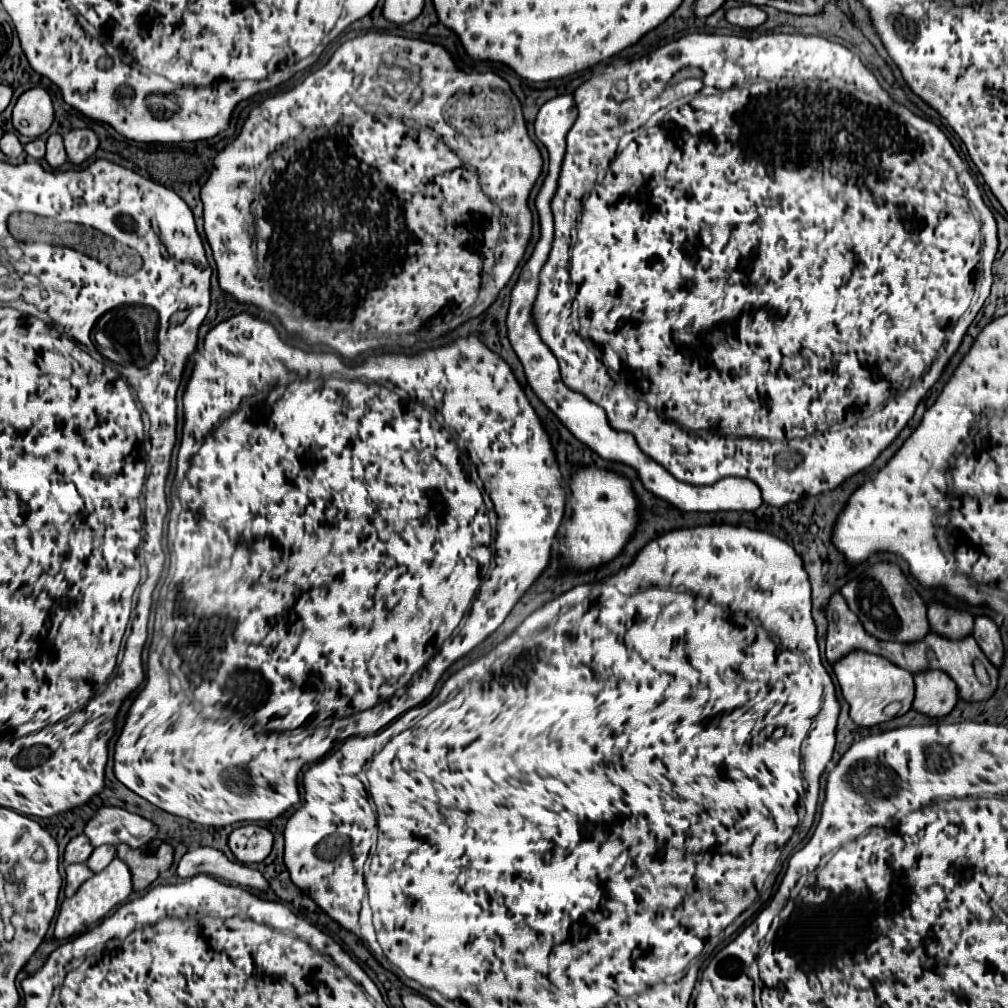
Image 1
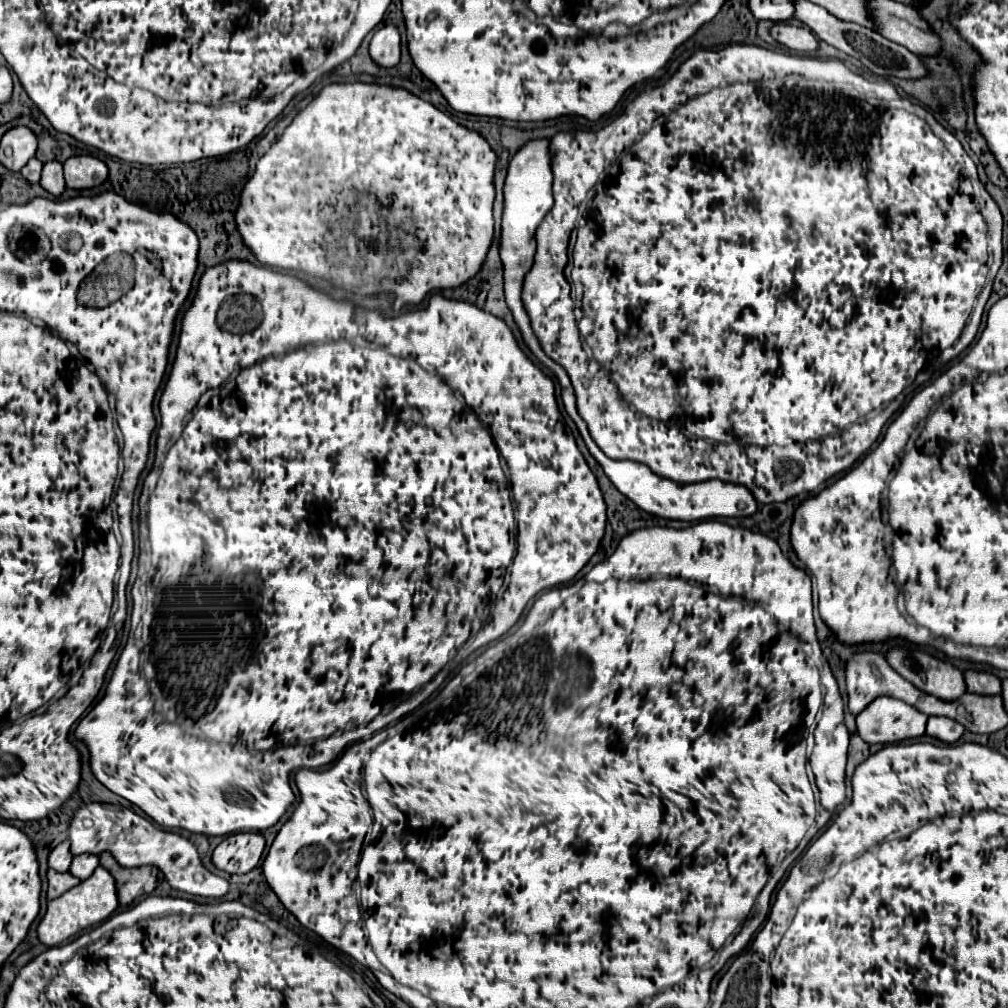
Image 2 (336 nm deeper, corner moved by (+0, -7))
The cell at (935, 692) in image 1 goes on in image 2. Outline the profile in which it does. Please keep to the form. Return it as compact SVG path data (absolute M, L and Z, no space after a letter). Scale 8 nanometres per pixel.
M930 717L928 719L928 727L926 727L926 733L930 737L936 737L940 739L942 743L956 743L962 735L964 735L964 729L960 723L948 719L948 717Z

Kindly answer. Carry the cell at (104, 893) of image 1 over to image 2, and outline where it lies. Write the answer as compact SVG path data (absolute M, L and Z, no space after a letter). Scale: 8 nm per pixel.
M96 867L96 871L88 879L80 881L74 889L68 889L66 895L48 901L46 913L38 923L38 939L48 947L60 945L70 937L74 937L76 933L106 921L116 911L116 907L118 907L118 895L114 877L104 867Z

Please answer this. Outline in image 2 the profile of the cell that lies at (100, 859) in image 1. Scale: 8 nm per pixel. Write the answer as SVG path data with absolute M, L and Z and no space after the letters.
M84 853L84 855L76 855L72 859L72 865L68 871L78 879L88 879L92 875L92 871L96 869L96 865L98 865L98 857L92 853Z

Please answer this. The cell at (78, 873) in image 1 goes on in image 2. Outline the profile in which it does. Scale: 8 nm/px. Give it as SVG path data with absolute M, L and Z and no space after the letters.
M48 869L48 899L60 897L62 893L66 893L68 889L72 889L74 885L78 885L80 879L72 877L70 873L58 873L54 869Z

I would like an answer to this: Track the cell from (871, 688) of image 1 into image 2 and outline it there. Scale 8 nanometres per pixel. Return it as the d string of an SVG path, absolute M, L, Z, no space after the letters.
M878 697L858 717L858 735L870 745L900 743L922 737L928 717L892 697Z

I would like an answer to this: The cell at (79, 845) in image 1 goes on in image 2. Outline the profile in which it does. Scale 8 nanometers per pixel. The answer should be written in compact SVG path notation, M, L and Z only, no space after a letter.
M62 841L60 845L56 845L50 855L48 855L48 865L54 869L54 871L68 871L72 863L72 855L70 855L70 841Z

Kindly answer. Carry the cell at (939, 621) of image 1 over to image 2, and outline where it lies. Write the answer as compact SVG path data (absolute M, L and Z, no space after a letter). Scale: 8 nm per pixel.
M966 671L966 685L970 693L978 695L1000 695L1002 693L1002 681L986 671Z

